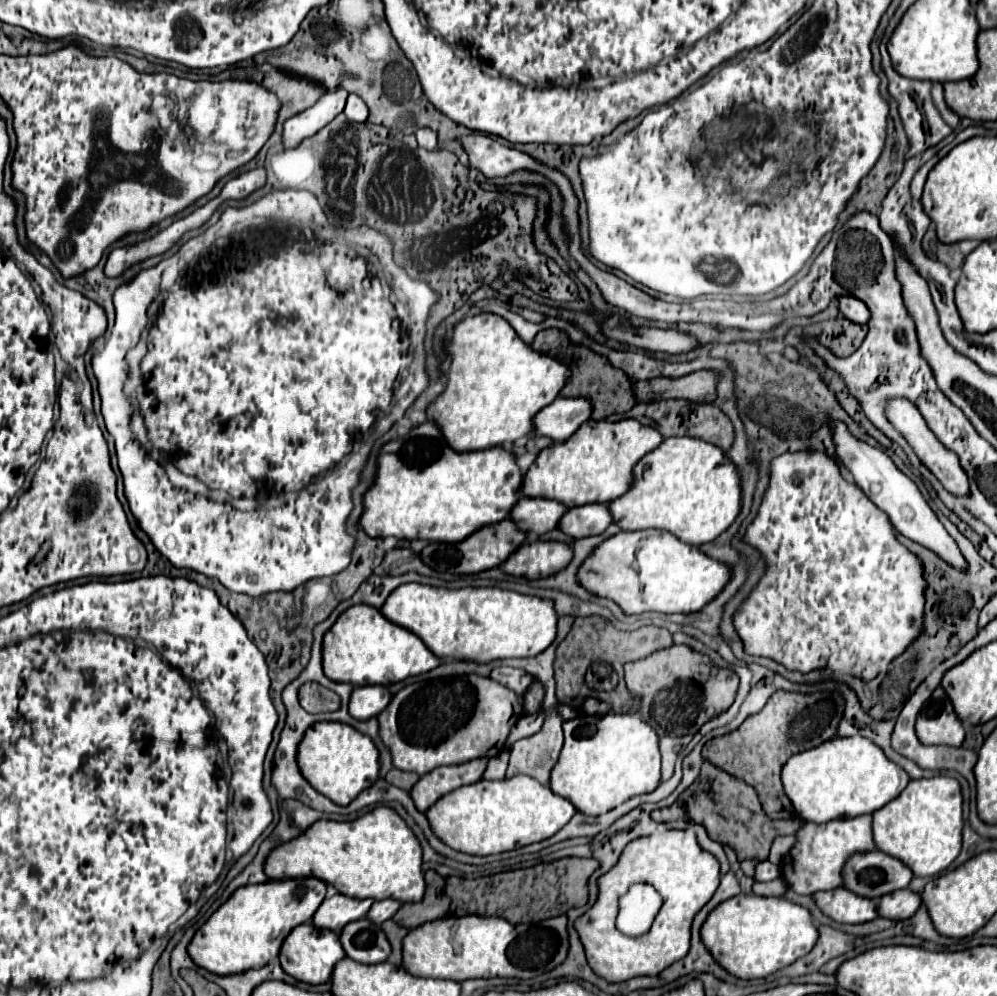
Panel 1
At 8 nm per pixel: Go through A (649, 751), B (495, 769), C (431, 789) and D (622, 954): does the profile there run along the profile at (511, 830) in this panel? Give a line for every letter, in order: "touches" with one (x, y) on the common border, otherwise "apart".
A: touches (562, 797)
B: touches (493, 779)
C: touches (452, 791)
D: apart

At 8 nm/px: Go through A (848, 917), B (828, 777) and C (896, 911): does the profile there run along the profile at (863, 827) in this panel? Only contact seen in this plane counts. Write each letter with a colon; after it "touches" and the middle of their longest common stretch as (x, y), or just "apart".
A: touches (826, 890)
B: touches (835, 819)
C: apart

